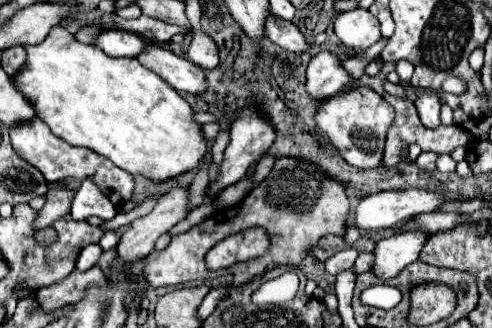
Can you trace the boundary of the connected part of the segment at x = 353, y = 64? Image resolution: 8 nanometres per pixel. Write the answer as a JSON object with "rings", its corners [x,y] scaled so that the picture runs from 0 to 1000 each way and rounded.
{"rings":[[[774,116],[756,149],[748,149],[748,162],[736,174],[736,180],[728,180],[728,174],[715,174],[715,180],[699,180],[691,198],[703,210],[703,223],[715,235],[715,247],[724,247],[728,235],[732,235],[732,216],[740,216],[740,204],[764,174],[764,168],[772,168],[772,155],[780,149],[789,119]]]}

